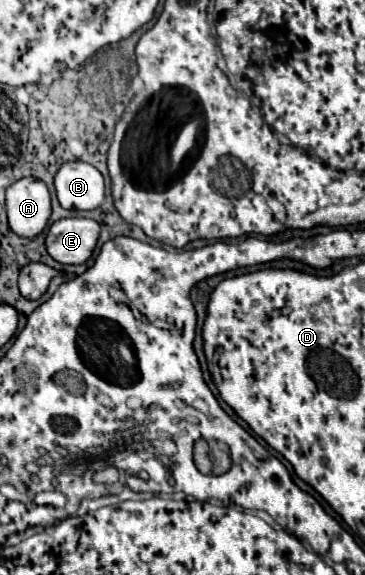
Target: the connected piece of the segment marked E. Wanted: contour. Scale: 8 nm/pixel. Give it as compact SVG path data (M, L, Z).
M60 219L46 237L46 247L52 259L62 265L86 263L100 237L100 225L94 219Z

